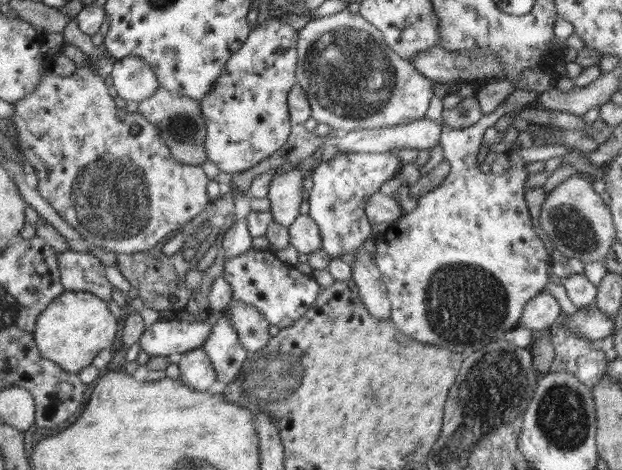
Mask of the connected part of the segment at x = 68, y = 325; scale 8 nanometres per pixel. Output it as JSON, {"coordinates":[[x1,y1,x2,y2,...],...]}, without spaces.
{"coordinates":[[65,290,38,316,34,341,42,357,68,373,77,374,93,362,100,350,112,349,118,333,117,323,107,303,96,294]]}

